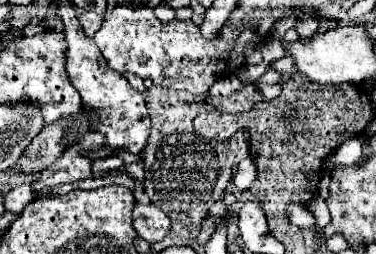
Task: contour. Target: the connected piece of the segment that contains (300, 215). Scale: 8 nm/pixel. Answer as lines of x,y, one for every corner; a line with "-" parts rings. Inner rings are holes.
297,203
287,205
287,213
290,222
300,228
313,228
315,226
315,218
312,213
308,212
303,206

